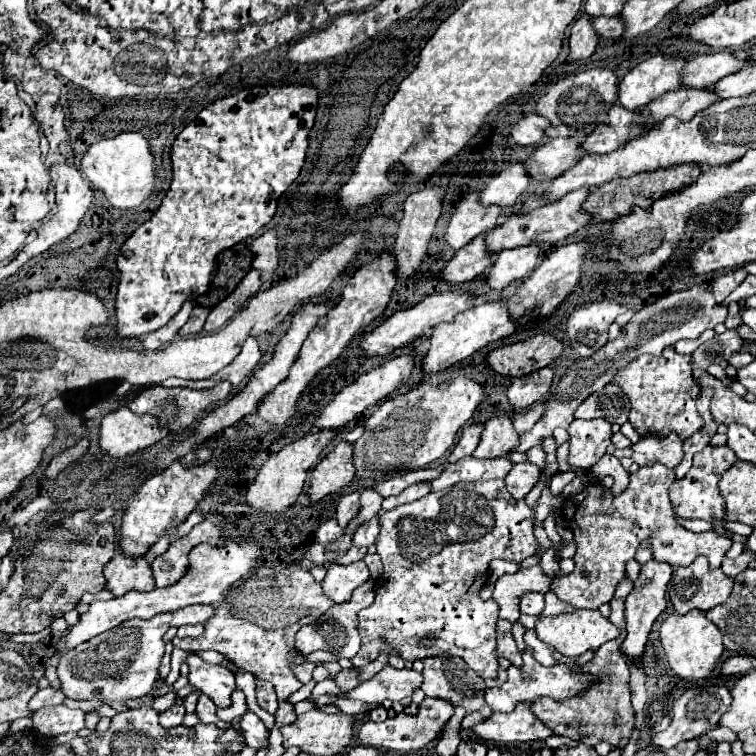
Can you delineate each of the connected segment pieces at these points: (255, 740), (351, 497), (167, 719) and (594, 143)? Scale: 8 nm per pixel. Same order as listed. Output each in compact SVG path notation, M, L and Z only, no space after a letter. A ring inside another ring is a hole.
M245 712L243 720L241 720L241 728L245 734L245 742L251 748L267 748L269 746L269 730L265 728L265 724L253 714L253 712Z
M353 492L353 494L347 494L343 498L339 498L339 504L337 504L337 522L339 526L345 530L347 524L359 514L359 492Z
M173 704L167 712L161 714L161 726L163 728L175 728L183 724L183 716L185 716L185 708Z
M615 104L607 114L605 124L599 124L583 140L583 152L609 154L609 152L621 148L625 142L637 138L643 132L645 130L637 130L637 126L633 126L633 112Z

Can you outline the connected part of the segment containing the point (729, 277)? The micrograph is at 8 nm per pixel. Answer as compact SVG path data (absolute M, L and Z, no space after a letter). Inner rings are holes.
M741 268L741 270L729 270L729 272L721 274L721 276L713 282L713 288L711 288L715 300L721 304L721 302L745 280L745 276L747 276L747 272L745 272L743 268Z

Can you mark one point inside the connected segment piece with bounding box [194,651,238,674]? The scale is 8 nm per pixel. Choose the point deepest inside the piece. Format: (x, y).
(211, 657)

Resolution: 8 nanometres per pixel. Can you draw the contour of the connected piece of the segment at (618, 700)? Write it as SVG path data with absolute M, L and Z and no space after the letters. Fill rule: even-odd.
M613 598L611 600L611 611L609 620L616 624L620 630L617 640L607 642L597 650L595 658L587 662L581 670L589 670L593 674L609 674L597 690L589 690L589 694L581 694L581 698L569 698L565 702L553 702L551 698L541 698L541 702L533 702L533 714L545 722L545 726L553 728L555 734L567 736L575 742L583 742L587 746L597 746L599 742L607 742L613 748L625 748L629 742L633 730L635 730L635 712L631 706L631 696L629 690L625 690L625 682L629 682L629 668L621 656L621 642L627 636L625 624L625 598Z

